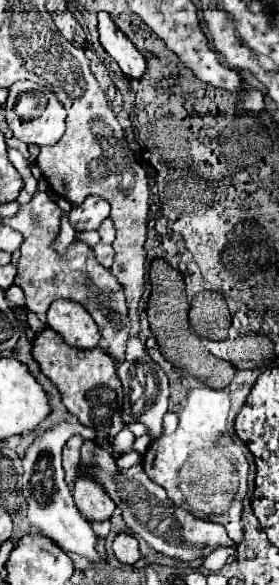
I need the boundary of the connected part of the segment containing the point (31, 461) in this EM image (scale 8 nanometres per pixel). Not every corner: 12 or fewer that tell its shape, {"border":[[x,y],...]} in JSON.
{"border":[[80,422],[38,436],[22,460],[28,520],[64,552],[104,562],[76,510],[60,452]]}

